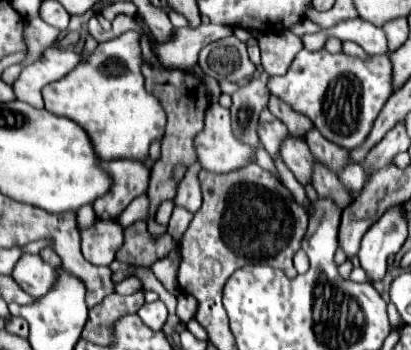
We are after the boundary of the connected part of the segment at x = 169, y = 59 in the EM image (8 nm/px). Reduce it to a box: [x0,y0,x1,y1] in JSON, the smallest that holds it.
[153,24,231,70]

